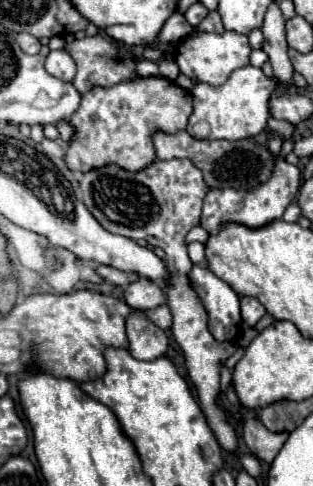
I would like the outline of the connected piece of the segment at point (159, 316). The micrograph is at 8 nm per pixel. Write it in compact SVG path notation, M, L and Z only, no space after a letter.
M161 305L161 307L157 307L157 309L151 309L151 311L145 311L145 315L147 315L147 319L151 319L157 327L161 327L161 329L169 329L171 327L171 311L169 311L169 307L167 305Z

